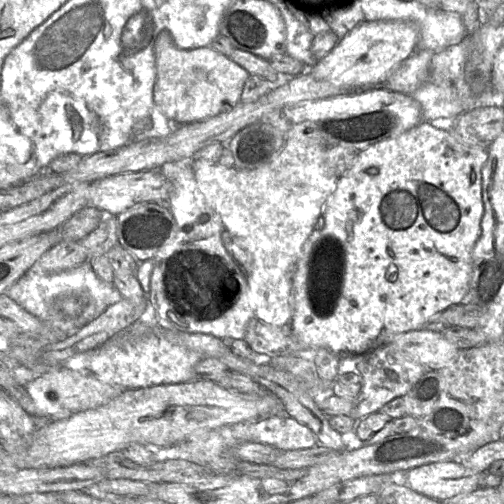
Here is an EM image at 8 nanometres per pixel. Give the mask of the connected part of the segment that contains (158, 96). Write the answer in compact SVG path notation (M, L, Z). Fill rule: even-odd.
M161 31L154 43L156 81L153 98L161 112L174 124L183 125L219 115L240 102L250 74L211 47L178 48L168 31Z

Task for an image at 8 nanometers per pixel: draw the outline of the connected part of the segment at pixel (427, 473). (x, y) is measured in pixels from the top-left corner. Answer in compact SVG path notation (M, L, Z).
M460 461L421 465L406 472L405 483L412 490L436 500L472 492L482 486L485 473L477 473Z

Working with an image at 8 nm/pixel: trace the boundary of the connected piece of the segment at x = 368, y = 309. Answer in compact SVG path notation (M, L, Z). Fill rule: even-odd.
M422 121L394 138L380 141L357 153L353 166L337 179L336 188L320 213L291 274L291 319L288 328L299 344L299 353L308 355L318 348L326 348L337 356L364 355L389 344L398 334L422 329L429 318L463 300L469 290L472 252L481 235L484 213L482 167L487 159L486 147L463 144L450 131L435 128L429 121Z

